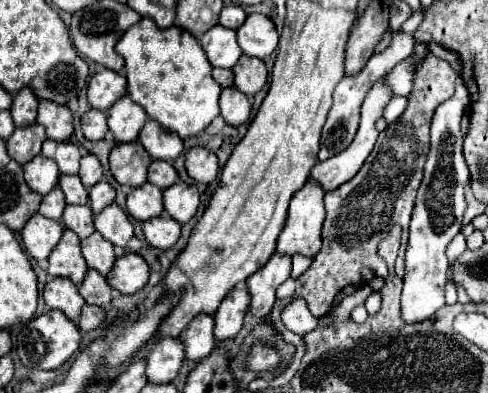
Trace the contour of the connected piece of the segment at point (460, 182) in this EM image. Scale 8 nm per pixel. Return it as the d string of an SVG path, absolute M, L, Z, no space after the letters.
M458 78L454 96L440 104L432 118L430 154L412 212L410 238L406 248L406 276L402 288L402 318L406 324L418 324L420 320L434 316L444 306L444 284L448 280L448 260L444 250L450 240L460 232L460 222L466 210L464 184L470 178L468 166L462 156L460 132L460 120L466 104L470 104L470 92L462 78Z

